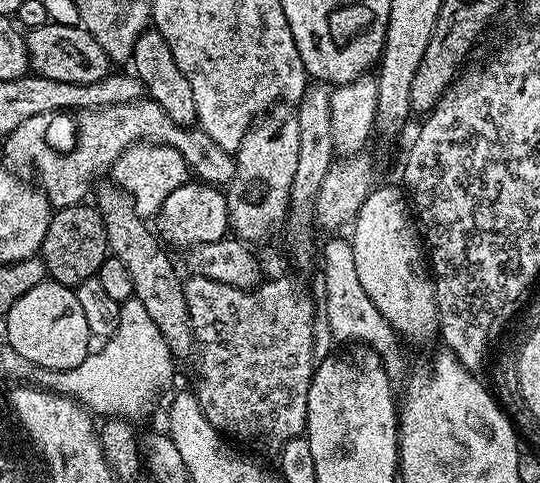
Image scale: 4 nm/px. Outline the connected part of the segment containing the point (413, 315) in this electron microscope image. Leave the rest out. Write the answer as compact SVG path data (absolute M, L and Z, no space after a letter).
M399 187L373 188L353 222L350 240L356 274L376 309L403 340L426 339L435 334L436 286L412 211Z

